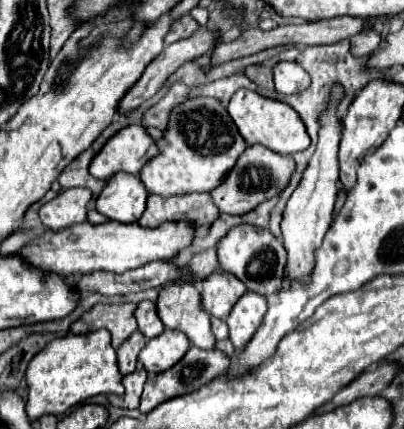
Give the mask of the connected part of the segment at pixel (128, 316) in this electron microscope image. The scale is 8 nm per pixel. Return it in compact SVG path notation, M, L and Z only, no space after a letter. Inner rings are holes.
M98 303L90 311L86 311L74 325L70 327L72 333L90 333L96 329L108 329L112 333L112 345L118 349L134 331L136 303Z

